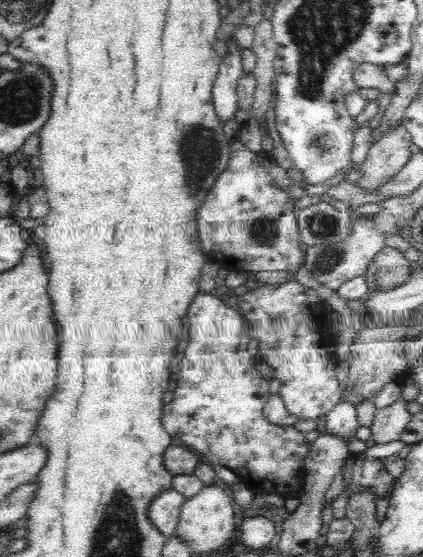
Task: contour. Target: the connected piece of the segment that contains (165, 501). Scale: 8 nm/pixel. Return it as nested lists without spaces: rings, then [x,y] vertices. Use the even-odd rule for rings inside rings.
[[[170,488],[160,491],[148,506],[148,519],[165,538],[175,534],[181,507],[186,500],[182,494]]]

